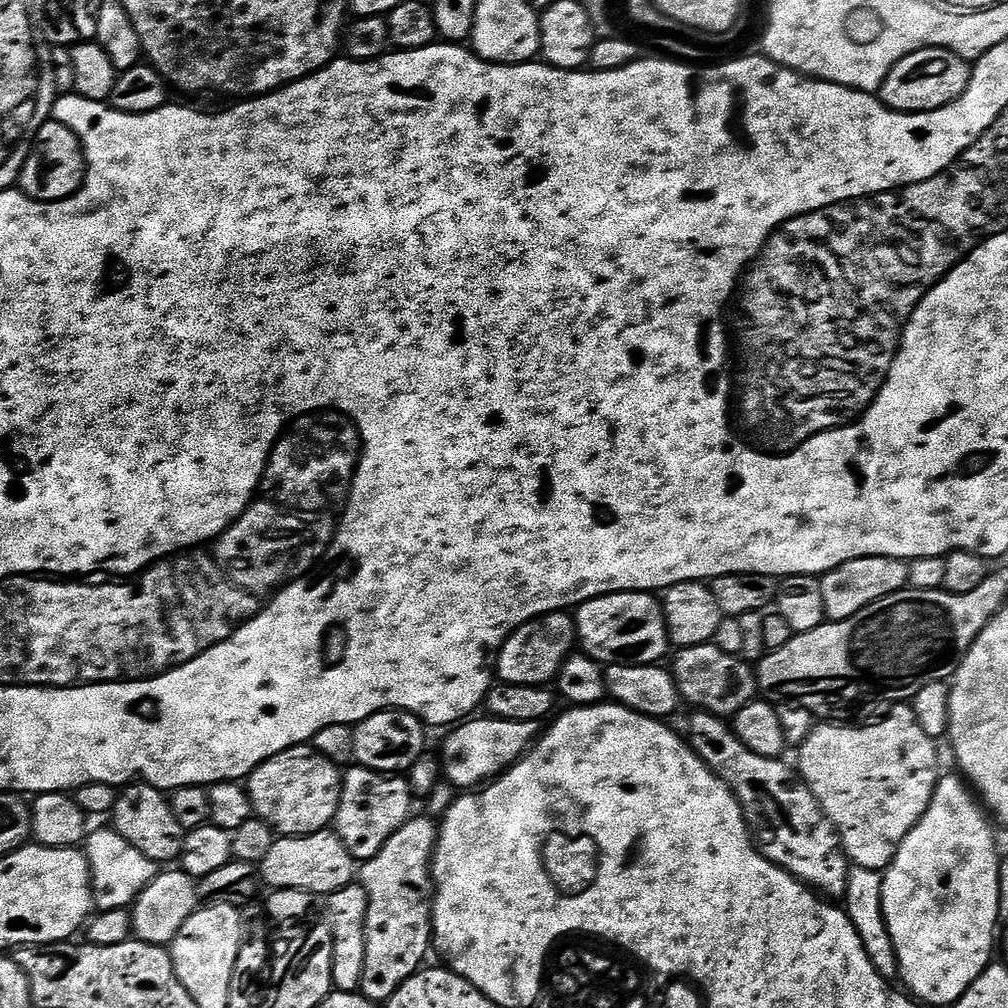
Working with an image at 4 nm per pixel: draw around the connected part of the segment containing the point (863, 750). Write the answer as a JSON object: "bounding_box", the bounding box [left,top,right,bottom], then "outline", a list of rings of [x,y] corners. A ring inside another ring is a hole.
{"bounding_box":[798,706,938,872],"outline":[[[896,706],[891,712],[892,716],[886,717],[881,724],[868,724],[865,728],[852,728],[856,726],[845,726],[840,722],[821,723],[812,729],[808,741],[798,748],[798,771],[836,827],[844,853],[855,867],[875,872],[891,864],[906,834],[910,834],[922,814],[926,814],[938,779],[937,741],[929,738],[926,730],[918,726],[918,718],[911,706]]]}

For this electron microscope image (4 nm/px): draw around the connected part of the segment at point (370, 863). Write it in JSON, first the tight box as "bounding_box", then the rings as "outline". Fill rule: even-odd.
{"bounding_box":[358,816,438,1002],"outline":[[[418,816],[405,822],[374,858],[363,861],[358,868],[359,883],[368,895],[366,966],[362,966],[359,991],[373,1002],[388,1001],[414,973],[421,971],[428,948],[430,952],[434,944],[432,906],[438,824],[435,819]]]}

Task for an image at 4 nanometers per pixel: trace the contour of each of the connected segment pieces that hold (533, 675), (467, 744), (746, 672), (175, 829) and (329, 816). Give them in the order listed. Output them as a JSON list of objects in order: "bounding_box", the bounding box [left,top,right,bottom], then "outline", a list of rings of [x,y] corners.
[{"bounding_box":[494,611,577,688],"outline":[[[567,611],[539,616],[523,624],[500,647],[494,661],[495,675],[506,684],[521,684],[531,688],[551,685],[559,677],[561,666],[573,655],[577,644],[576,621]]]},{"bounding_box":[442,718,542,790],"outline":[[[469,718],[455,725],[444,740],[442,772],[446,780],[448,776],[449,782],[460,788],[456,790],[476,790],[503,776],[512,765],[524,759],[542,732],[541,725],[537,722],[476,719]]]},{"bounding_box":[670,642,758,718],"outline":[[[715,642],[702,646],[690,646],[675,653],[676,665],[670,671],[676,678],[681,697],[688,700],[696,710],[712,712],[721,718],[734,718],[742,706],[746,706],[758,696],[758,681],[749,661],[740,656],[726,654]]]},{"bounding_box":[110,782,186,862],"outline":[[[143,782],[125,787],[116,797],[116,808],[110,813],[110,820],[118,835],[126,838],[130,846],[146,854],[146,858],[157,862],[179,861],[180,852],[184,848],[186,829],[178,822],[178,818],[174,818],[169,797],[161,789]]]},{"bounding_box":[246,746,341,837],"outline":[[[311,746],[291,748],[266,762],[262,762],[252,771],[246,781],[246,787],[252,799],[252,811],[259,819],[264,820],[272,831],[281,837],[309,836],[315,832],[323,832],[336,819],[338,802],[340,801],[341,769],[327,760]]]}]

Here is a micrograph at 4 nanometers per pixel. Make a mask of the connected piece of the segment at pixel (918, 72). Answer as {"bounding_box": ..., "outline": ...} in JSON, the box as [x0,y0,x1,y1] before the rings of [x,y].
{"bounding_box":[878,48,971,112],"outline":[[[923,48],[893,66],[878,96],[896,112],[933,112],[953,104],[964,93],[971,77],[969,61],[958,54],[945,48]]]}

